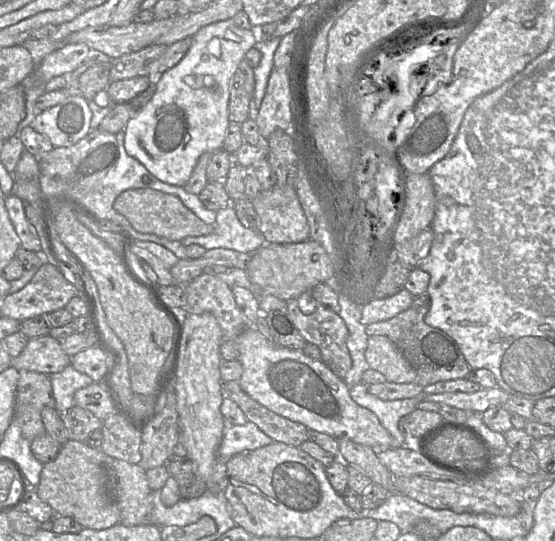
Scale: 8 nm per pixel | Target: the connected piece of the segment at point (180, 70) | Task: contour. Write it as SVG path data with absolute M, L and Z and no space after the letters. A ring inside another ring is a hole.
M231 19L217 21L199 29L184 57L172 68L153 78L153 95L147 104L128 120L125 128L125 149L160 181L184 187L198 159L204 153L222 149L230 123L228 115L229 81L238 70L245 53L255 46L259 35L253 27L237 27Z

